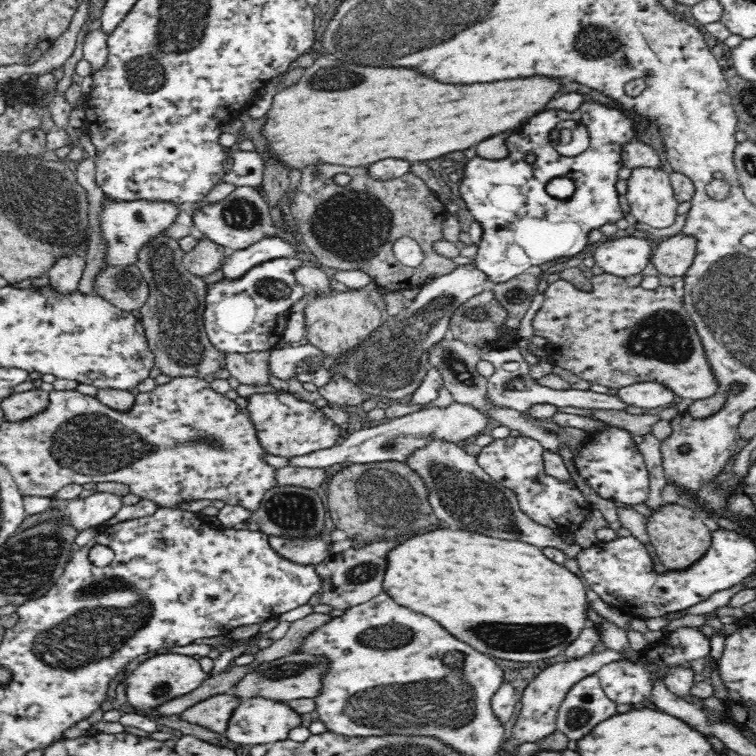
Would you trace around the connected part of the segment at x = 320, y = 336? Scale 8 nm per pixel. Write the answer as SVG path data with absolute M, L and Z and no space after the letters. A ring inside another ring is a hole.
M371 288L348 289L332 291L323 295L316 295L314 300L303 309L305 318L305 337L308 342L320 350L337 357L344 351L359 345L370 332L382 328L380 310L369 299Z

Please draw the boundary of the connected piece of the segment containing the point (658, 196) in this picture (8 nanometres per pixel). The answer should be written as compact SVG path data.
M632 168L626 185L629 212L636 217L636 224L666 228L674 222L678 202L673 195L669 174L662 168Z

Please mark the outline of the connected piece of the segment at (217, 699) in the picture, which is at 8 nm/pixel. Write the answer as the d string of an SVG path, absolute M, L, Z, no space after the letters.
M230 694L211 696L193 704L178 715L180 721L202 727L210 732L223 734L228 728L228 720L242 698Z

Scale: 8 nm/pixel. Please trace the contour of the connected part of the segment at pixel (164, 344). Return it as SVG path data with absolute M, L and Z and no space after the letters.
M166 234L150 242L138 254L140 260L136 266L148 281L149 288L149 296L140 308L141 323L148 348L154 355L154 364L161 374L170 379L179 376L204 379L220 368L224 356L209 341L203 325L206 283L181 265L183 255L178 242L166 238Z

